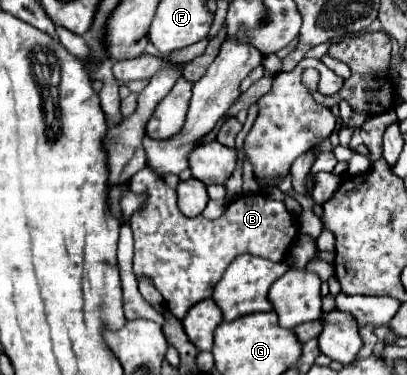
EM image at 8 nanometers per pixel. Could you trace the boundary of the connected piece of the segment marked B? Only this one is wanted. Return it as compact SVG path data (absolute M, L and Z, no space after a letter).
M148 167L130 179L130 189L148 193L144 209L130 221L134 233L134 275L138 281L148 277L176 319L182 319L198 301L212 297L214 285L222 279L234 257L250 253L270 261L282 261L296 239L292 213L282 201L272 201L262 193L240 195L230 201L222 217L204 221L204 215L192 219L182 215L176 205L176 191L162 179L156 179Z

